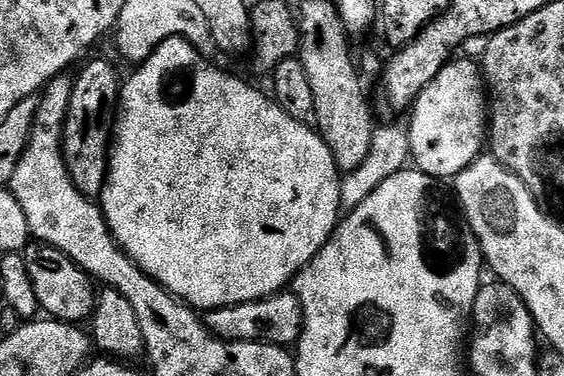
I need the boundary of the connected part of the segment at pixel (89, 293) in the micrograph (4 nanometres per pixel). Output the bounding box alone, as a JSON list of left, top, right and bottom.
[21,242,97,326]

